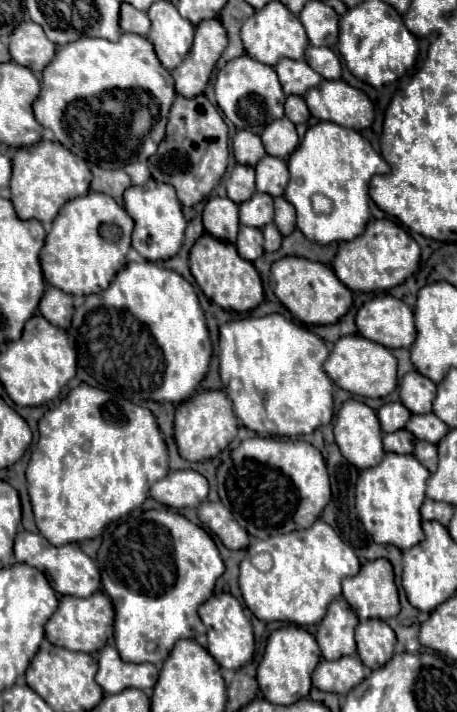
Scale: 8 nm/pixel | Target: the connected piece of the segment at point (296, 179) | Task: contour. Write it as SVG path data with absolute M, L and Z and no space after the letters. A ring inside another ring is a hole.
M318 122L308 128L304 140L288 158L288 170L290 182L284 198L296 208L296 226L308 240L330 244L354 240L364 232L370 220L368 182L374 174L388 174L390 166L360 132L334 122Z

